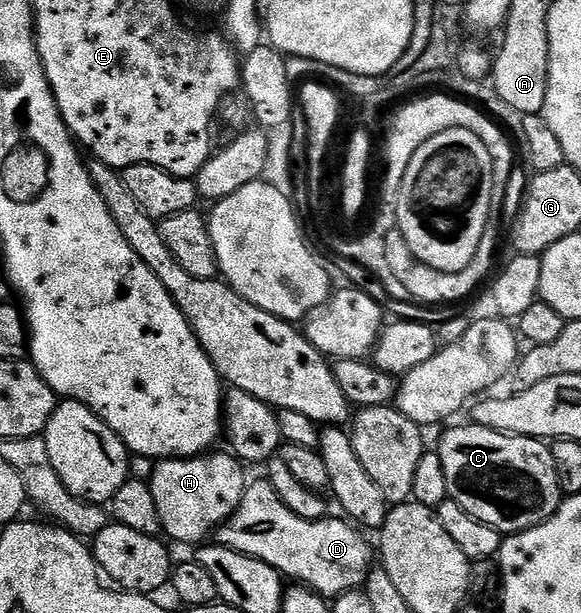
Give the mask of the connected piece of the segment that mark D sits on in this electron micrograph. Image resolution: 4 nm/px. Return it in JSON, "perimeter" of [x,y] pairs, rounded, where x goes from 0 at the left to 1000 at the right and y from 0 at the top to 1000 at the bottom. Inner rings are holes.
{"perimeter":[[[449,778],[437,788],[434,783],[423,793],[418,817],[411,817],[411,830],[404,830],[404,837],[398,837],[392,850],[373,861],[370,879],[382,892],[396,892],[399,899],[430,905],[466,922],[475,931],[482,931],[492,946],[504,945],[497,948],[509,948],[513,953],[532,958],[547,971],[578,974],[599,964],[627,959],[628,945],[639,930],[645,905],[644,900],[642,905],[635,900],[635,886],[620,871],[627,873],[606,852],[587,843],[582,847],[571,847],[571,843],[523,847],[501,837],[501,830],[487,824],[480,804],[473,804],[461,780]]]}

